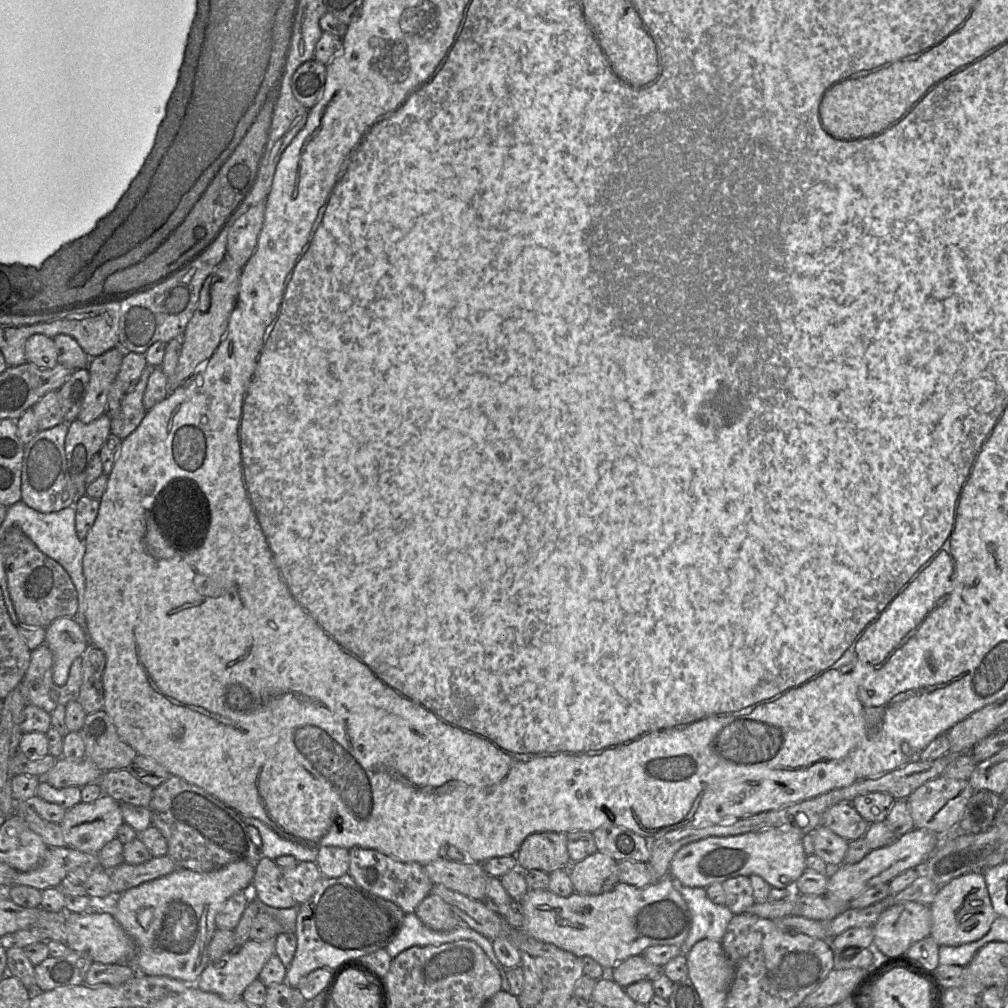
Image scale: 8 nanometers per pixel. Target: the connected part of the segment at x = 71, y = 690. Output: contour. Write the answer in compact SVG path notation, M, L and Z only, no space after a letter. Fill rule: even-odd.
M46 644L31 651L27 671L18 684L25 703L51 713L57 706L79 698L82 685L82 658L71 664L67 682L58 686L52 678L52 653Z

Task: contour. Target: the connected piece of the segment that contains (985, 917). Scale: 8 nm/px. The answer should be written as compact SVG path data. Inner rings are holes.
M971 872L961 875L940 886L930 905L932 914L931 937L939 946L960 946L981 939L995 919L984 874Z

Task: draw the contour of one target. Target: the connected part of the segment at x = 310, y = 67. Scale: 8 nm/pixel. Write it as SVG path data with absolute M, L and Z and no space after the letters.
M309 60L295 71L291 88L295 98L307 109L311 109L319 100L326 81L326 65Z

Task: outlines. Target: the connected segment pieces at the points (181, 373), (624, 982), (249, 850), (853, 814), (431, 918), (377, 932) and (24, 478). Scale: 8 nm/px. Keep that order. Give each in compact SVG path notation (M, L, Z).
M226 253L222 262L206 278L200 291L198 305L182 335L182 348L176 371L168 378L169 393L177 390L189 380L209 360L221 343L227 332L231 313L237 303L241 274L242 267Z
M643 955L631 956L607 972L607 976L623 988L639 981L653 982L662 974L663 967L649 962Z
M170 776L156 787L147 808L151 814L151 825L165 838L167 855L176 869L208 873L239 861L256 867L261 858L241 815L205 790L179 777Z
M840 802L824 813L821 825L850 842L863 837L870 824L850 802Z
M429 894L416 908L421 922L434 931L450 931L461 926L460 919L439 896Z
M349 874L338 878L322 877L313 896L297 906L294 932L297 948L286 975L286 983L292 988L316 969L328 968L331 972L344 963L363 960L363 957L385 949L400 932L406 915L395 903L359 886Z
M62 422L52 428L40 430L24 445L21 467L21 501L38 512L57 512L72 507L79 499L76 495L76 487L67 470L65 438L68 425Z

